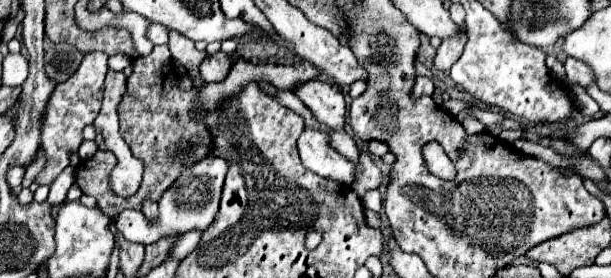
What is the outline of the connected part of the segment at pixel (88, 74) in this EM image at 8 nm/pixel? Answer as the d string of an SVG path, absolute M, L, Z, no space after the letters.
M92 51L84 55L80 69L64 83L58 83L52 91L52 97L48 99L48 109L44 111L44 121L40 129L40 149L44 151L46 165L44 169L34 177L38 185L50 185L54 177L70 165L70 155L78 151L82 145L82 131L86 125L90 125L102 105L102 91L104 91L104 77L108 73L108 57L100 51Z

